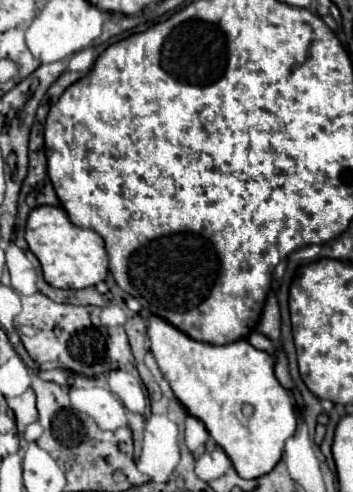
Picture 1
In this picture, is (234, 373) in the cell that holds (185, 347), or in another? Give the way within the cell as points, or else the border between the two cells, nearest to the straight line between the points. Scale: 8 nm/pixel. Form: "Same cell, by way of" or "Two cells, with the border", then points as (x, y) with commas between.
Same cell, by way of (192, 357), (234, 370)

